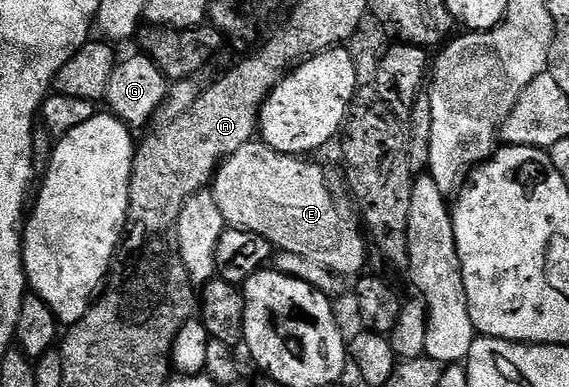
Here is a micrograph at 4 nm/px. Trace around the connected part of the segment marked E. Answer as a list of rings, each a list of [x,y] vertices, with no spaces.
[[[261,142],[240,146],[240,150],[236,150],[236,154],[222,161],[222,165],[214,173],[212,191],[216,198],[216,206],[220,206],[220,214],[224,214],[229,227],[260,234],[260,238],[264,238],[277,251],[311,260],[317,266],[326,267],[335,276],[357,277],[366,264],[366,244],[368,248],[363,225],[353,211],[350,213],[334,197],[325,170],[318,164],[309,164],[308,161],[306,158],[286,156]]]

